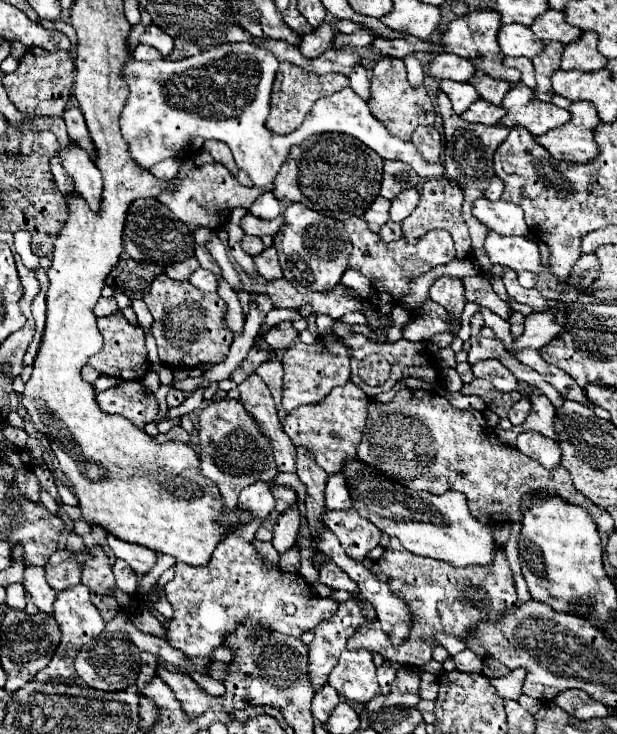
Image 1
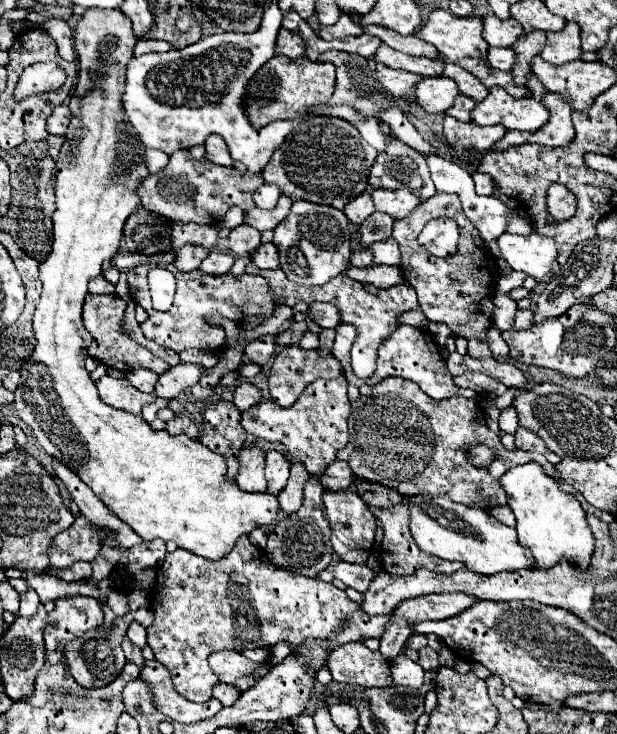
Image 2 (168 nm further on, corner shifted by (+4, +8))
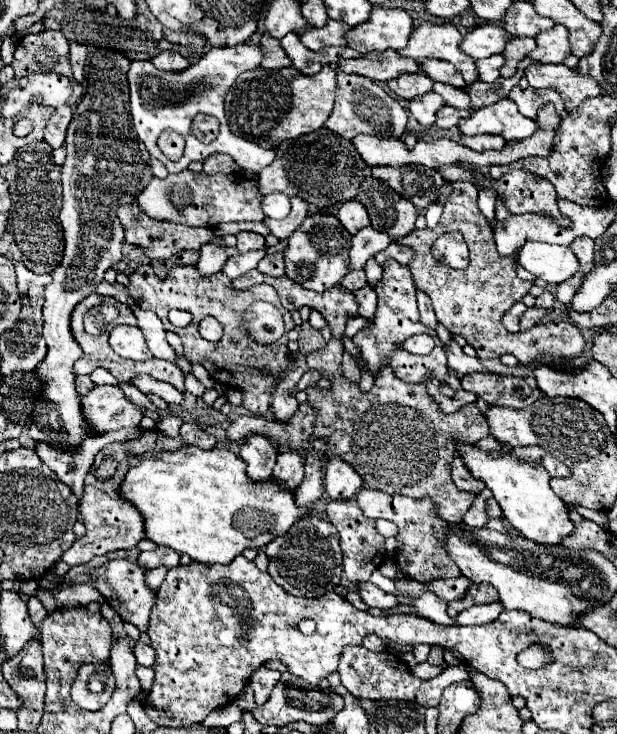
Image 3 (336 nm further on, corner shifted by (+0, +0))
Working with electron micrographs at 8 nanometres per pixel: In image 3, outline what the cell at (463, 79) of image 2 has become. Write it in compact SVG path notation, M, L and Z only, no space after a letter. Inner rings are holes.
M436 82L432 90L444 98L444 104L446 106L466 108L466 110L470 108L470 96L468 96L466 90L458 90L458 88L452 88L448 84L440 84L440 82Z

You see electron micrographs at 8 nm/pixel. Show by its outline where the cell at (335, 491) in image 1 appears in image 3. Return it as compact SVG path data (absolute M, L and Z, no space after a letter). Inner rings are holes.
M328 456L328 466L326 466L326 494L332 500L348 500L358 494L362 488L362 478L360 474L340 456Z

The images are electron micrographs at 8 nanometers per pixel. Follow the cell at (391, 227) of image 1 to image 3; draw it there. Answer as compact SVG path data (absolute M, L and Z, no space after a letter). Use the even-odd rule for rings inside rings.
M372 226L356 232L352 236L352 246L350 246L350 268L360 270L364 268L366 260L378 254L380 250L386 250L390 244L390 238L386 232L376 232Z

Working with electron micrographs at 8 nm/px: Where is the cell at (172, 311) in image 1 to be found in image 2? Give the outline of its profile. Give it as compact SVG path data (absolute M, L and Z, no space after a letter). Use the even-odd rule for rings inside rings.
M168 264L166 268L176 276L176 282L178 282L174 304L168 312L156 312L152 308L150 288L148 288L148 280L146 280L150 266L136 266L134 270L130 270L128 286L130 286L130 294L132 294L134 302L140 304L148 312L148 320L142 324L144 336L158 342L160 346L174 350L174 352L182 352L188 348L216 352L218 348L224 346L224 328L208 324L206 314L220 314L224 318L242 322L248 316L266 316L268 318L276 306L268 292L268 282L262 276L242 274L238 278L234 278L230 274L212 276L212 274L204 274L200 270L180 272L172 264Z

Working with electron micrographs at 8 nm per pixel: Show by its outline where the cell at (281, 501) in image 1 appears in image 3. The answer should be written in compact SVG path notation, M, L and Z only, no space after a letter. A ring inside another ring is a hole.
M280 452L276 466L274 466L274 478L282 482L286 488L296 488L302 482L304 476L304 458L298 452Z

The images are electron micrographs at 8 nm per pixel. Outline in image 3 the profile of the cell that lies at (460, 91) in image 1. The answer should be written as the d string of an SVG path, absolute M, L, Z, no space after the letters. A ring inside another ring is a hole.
M428 92L424 96L418 96L410 102L410 112L412 116L426 128L430 128L436 120L436 110L442 106L442 96L438 96L436 92Z

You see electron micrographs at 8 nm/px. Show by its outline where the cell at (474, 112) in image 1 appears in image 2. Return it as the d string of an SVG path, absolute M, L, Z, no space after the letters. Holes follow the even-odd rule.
M460 94L458 100L454 102L454 106L448 110L448 114L454 116L454 118L460 118L462 122L470 122L470 120L472 120L472 118L470 118L470 112L472 112L474 106L476 106L476 100L474 100L474 98Z

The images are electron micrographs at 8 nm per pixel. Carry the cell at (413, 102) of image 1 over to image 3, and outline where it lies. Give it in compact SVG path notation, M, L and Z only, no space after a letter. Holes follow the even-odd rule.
M414 72L414 74L404 74L404 76L398 76L394 80L388 82L388 88L404 98L404 100L412 100L416 96L424 96L426 92L430 92L434 86L434 82L430 80L430 76L426 72Z

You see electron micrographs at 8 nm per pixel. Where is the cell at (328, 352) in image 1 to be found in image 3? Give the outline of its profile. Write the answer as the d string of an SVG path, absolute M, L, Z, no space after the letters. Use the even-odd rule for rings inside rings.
M292 368L284 374L282 380L278 380L274 394L272 394L272 412L278 422L288 422L296 414L298 402L290 394L290 390L296 386L296 382L302 378L302 374L304 374L302 368Z

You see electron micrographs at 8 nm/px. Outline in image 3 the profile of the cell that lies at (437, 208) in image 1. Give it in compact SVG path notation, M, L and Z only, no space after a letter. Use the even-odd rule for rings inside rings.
M452 182L452 196L448 196L444 204L444 212L436 230L414 230L406 238L398 240L402 246L410 246L414 250L414 260L408 264L412 270L412 278L416 288L424 290L434 306L438 322L442 322L450 334L460 334L464 340L476 350L478 358L500 358L502 354L514 354L522 364L530 362L544 362L554 358L574 358L578 356L586 342L580 332L572 332L572 356L540 356L540 348L544 348L544 336L540 332L522 330L512 334L504 328L502 316L514 304L512 300L522 300L524 294L530 290L530 282L524 282L516 274L516 254L500 256L496 252L492 228L488 228L488 220L476 206L478 188L470 182ZM458 230L468 248L470 248L470 264L464 270L454 270L438 264L432 256L431 245L434 240L446 232Z

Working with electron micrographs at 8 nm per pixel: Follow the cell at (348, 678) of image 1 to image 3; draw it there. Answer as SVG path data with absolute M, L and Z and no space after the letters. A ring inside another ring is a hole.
M348 646L340 654L338 662L338 674L342 678L344 688L354 696L354 698L366 698L366 700L400 700L400 702L414 702L424 708L438 706L442 690L450 686L452 682L458 680L468 680L468 672L464 664L450 666L446 668L440 676L432 680L416 680L412 676L410 668L392 652L370 652L364 646Z

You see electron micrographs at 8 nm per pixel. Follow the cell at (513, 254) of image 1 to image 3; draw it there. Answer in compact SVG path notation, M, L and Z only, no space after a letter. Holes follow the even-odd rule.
M528 242L518 252L518 262L536 278L546 280L552 286L558 286L570 280L578 272L576 254L568 246Z

